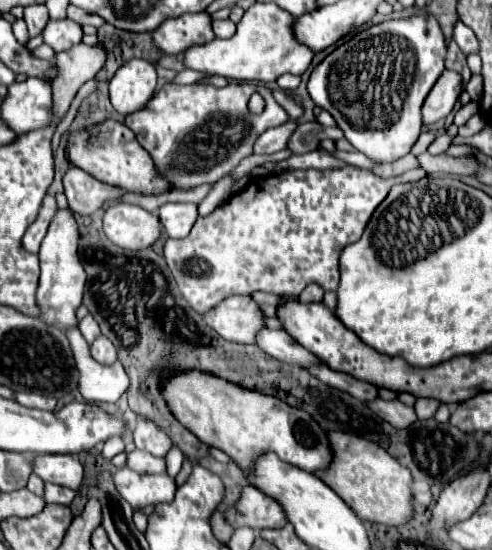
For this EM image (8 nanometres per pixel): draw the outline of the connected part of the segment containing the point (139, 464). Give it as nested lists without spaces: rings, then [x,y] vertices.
[[[131,451],[127,455],[125,467],[133,469],[137,473],[161,473],[161,471],[165,471],[165,459],[151,457],[145,451]]]

